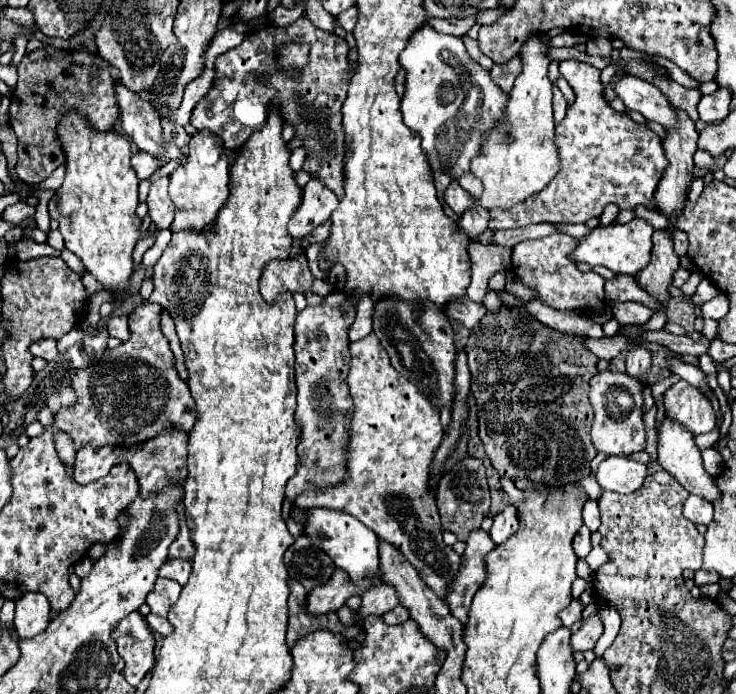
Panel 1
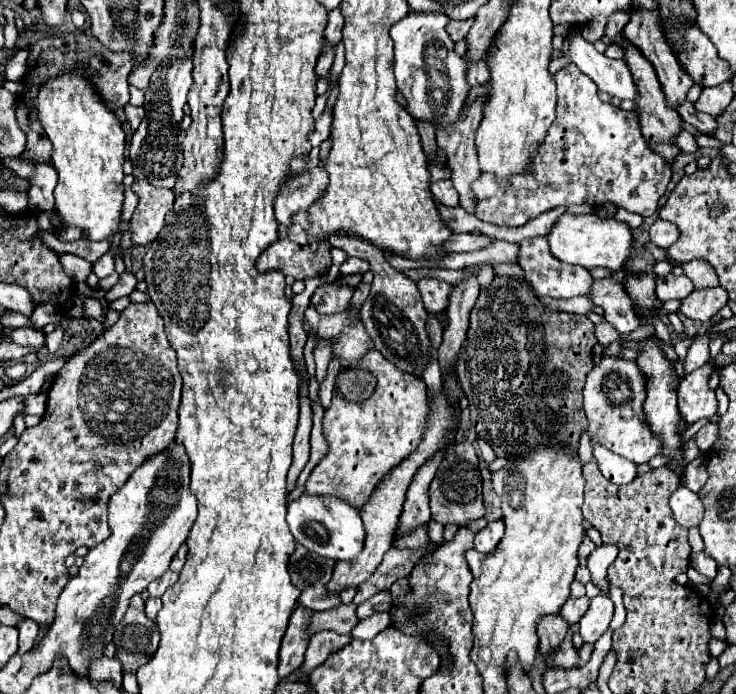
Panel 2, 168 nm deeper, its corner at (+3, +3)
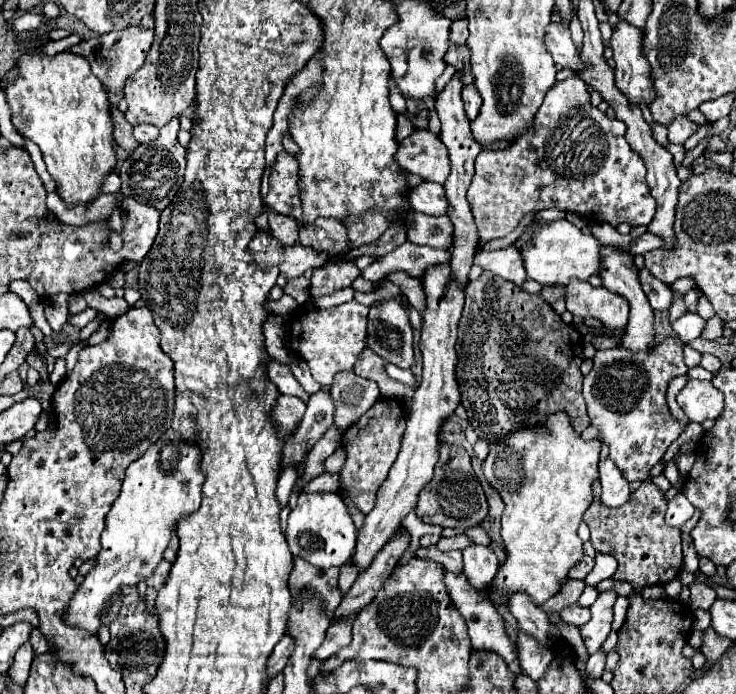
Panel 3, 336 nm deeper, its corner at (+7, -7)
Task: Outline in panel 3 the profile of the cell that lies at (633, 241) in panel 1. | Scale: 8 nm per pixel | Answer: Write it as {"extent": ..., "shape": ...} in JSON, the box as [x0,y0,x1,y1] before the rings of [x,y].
{"extent":[521,220,601,284],"shape":[[[567,220],[549,222],[543,226],[531,246],[525,244],[521,248],[521,256],[525,262],[527,276],[537,280],[539,284],[565,284],[573,278],[577,280],[589,280],[593,274],[601,272],[601,244],[593,234],[583,234],[577,226],[573,226]]]}

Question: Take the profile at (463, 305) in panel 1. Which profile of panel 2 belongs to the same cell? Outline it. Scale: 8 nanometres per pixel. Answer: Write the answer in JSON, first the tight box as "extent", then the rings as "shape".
{"extent":[417,278,451,314],"shape":[[[421,278],[417,282],[417,286],[419,286],[419,292],[421,292],[425,308],[431,314],[439,314],[441,310],[447,308],[451,284],[443,282],[443,280],[437,280],[437,278]]]}

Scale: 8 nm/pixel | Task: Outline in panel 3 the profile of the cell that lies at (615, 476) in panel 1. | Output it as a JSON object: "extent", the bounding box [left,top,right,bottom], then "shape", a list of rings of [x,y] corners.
{"extent":[599,458,629,506],"shape":[[[605,458],[599,462],[599,480],[601,480],[601,502],[605,506],[621,506],[629,498],[629,482],[613,460]]]}

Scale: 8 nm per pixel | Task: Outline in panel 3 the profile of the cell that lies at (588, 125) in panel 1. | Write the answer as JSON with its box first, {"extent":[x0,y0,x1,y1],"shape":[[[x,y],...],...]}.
{"extent":[467,76,655,240],"shape":[[[579,76],[555,82],[547,90],[533,128],[521,134],[513,146],[505,150],[481,150],[475,162],[475,174],[467,192],[467,200],[471,204],[481,240],[503,238],[519,226],[523,216],[537,214],[545,208],[573,212],[587,220],[599,220],[611,226],[621,222],[631,226],[647,226],[655,214],[655,200],[649,184],[645,182],[645,164],[627,144],[625,124],[617,118],[611,120],[599,108],[593,108],[589,100],[589,88]]]}

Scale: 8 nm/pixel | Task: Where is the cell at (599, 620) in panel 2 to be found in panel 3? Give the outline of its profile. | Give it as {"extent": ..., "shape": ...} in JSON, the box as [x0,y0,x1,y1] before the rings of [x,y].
{"extent":[581,590,617,654],"shape":[[[613,590],[601,592],[595,604],[591,606],[591,620],[581,626],[581,638],[589,654],[595,654],[601,648],[601,642],[605,642],[607,634],[611,632],[615,598],[617,594]]]}

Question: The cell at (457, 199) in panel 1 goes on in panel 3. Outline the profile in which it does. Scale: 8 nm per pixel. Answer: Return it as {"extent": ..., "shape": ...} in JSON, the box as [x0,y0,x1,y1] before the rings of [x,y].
{"extent":[409,182,449,216],"shape":[[[423,182],[415,186],[409,194],[409,202],[411,202],[411,210],[431,214],[431,216],[447,214],[447,208],[449,208],[443,186],[435,182]]]}

